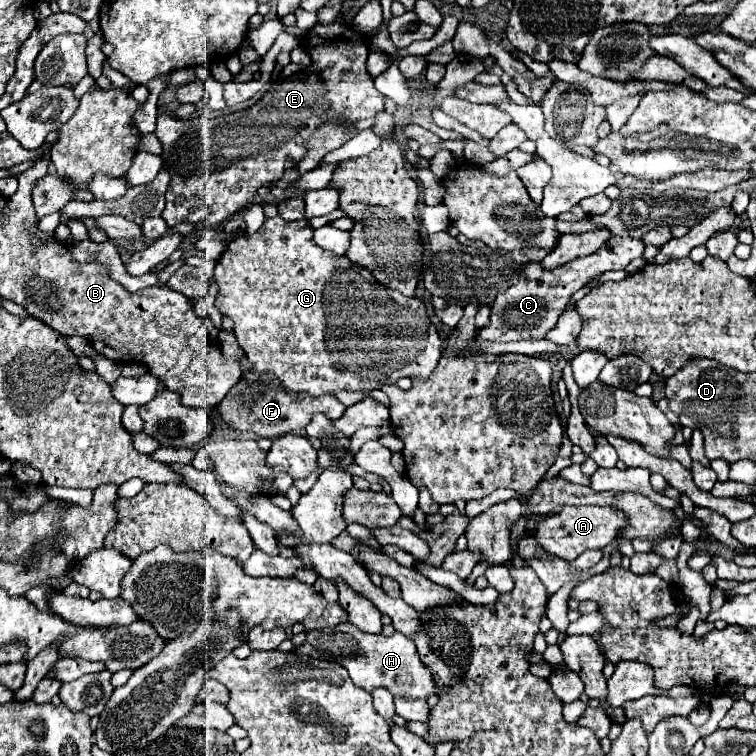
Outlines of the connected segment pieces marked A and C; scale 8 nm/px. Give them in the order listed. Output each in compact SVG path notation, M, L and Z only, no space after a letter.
M565 506L561 514L547 516L539 520L535 538L543 550L549 554L573 562L585 550L601 550L611 540L617 538L619 530L627 526L627 516L615 508L597 508L597 506Z
M613 236L609 242L605 242L595 254L573 258L571 262L557 266L555 270L543 270L541 262L527 262L521 268L519 282L505 290L503 294L497 294L493 306L489 324L485 328L479 328L477 338L479 340L491 340L491 342L513 342L513 340L539 340L545 338L547 330L551 330L563 314L563 310L569 306L571 296L583 288L589 280L595 276L601 276L609 270L623 270L631 260L643 256L643 242L637 238L621 238Z

